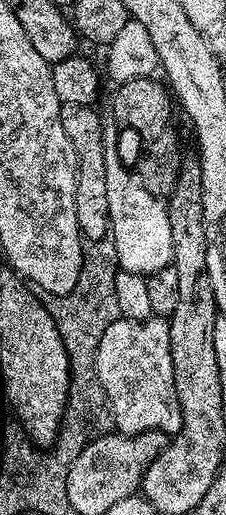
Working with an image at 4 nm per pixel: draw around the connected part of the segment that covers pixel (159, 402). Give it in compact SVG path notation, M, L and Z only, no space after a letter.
M150 316L140 320L118 317L110 322L99 340L95 356L97 379L103 384L107 414L113 417L116 433L146 434L149 430L160 430L166 435L176 434L181 426L181 409L173 395L173 365L169 348L169 323L164 317Z

